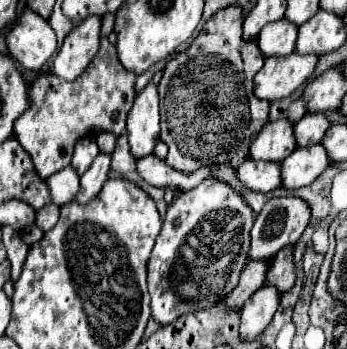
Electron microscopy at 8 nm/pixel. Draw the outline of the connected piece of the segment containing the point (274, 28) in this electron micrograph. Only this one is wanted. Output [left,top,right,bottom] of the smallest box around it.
[258,18,298,56]

